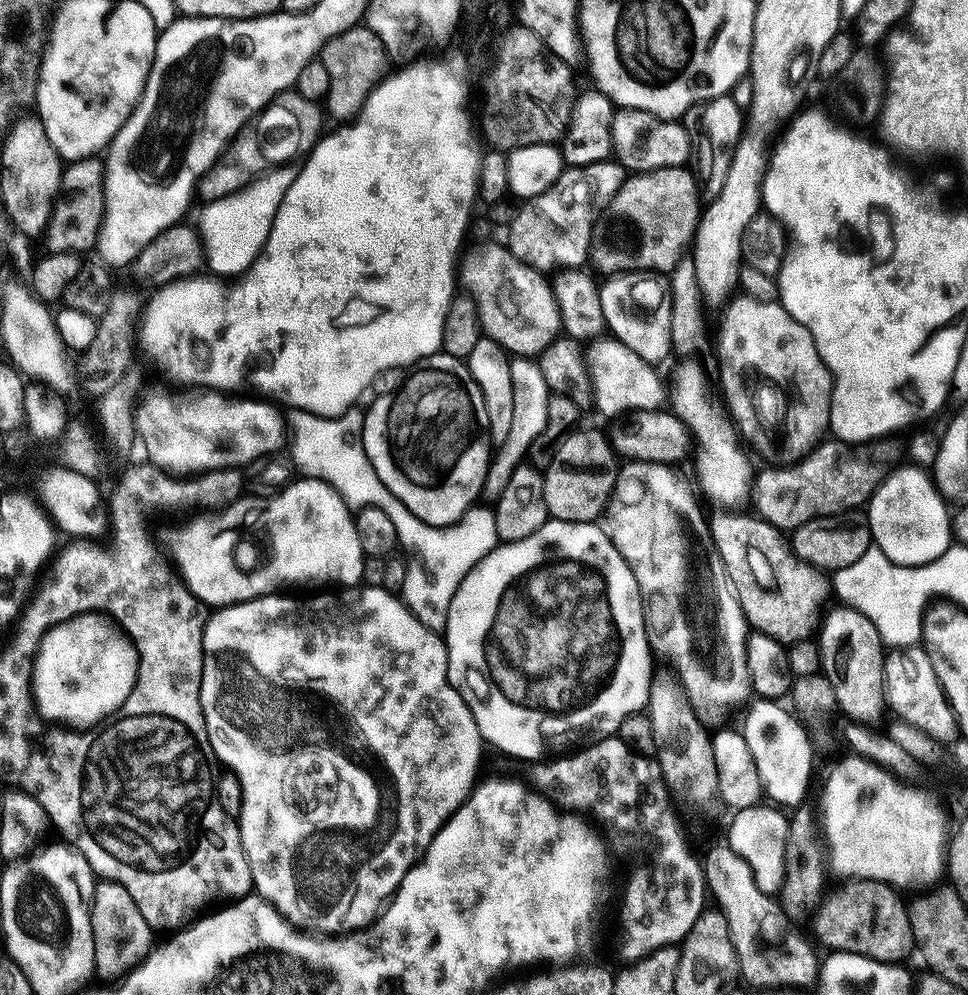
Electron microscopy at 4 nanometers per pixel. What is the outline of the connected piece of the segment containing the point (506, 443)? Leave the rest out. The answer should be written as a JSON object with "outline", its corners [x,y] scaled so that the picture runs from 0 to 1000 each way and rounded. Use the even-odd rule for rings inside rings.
{"outline":[[[533,360],[527,368],[527,384],[531,384],[531,420],[527,424],[527,436],[515,443],[511,451],[507,465],[504,467],[504,475],[500,481],[499,497],[511,501],[523,492],[523,484],[527,484],[527,476],[536,466],[542,465],[548,448],[556,436],[560,436],[566,423],[567,393],[564,388],[564,380],[560,380],[560,372],[557,365],[550,360]]]}

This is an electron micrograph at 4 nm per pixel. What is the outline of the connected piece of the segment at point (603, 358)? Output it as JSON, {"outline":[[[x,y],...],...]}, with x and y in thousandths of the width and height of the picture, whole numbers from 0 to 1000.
{"outline":[[[635,340],[624,341],[613,341],[605,350],[615,413],[620,413],[624,418],[640,418],[645,413],[653,416],[658,411],[681,411],[688,402],[688,386],[687,383],[686,386],[682,383],[682,378],[678,375],[681,373],[666,364],[664,358],[657,355],[656,350],[648,350]]]}

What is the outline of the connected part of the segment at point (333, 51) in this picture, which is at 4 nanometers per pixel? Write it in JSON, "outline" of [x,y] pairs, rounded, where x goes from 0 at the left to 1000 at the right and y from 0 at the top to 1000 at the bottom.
{"outline":[[[369,26],[341,38],[331,51],[330,60],[341,74],[341,90],[337,97],[337,113],[347,123],[363,123],[376,110],[378,98],[393,85],[403,72],[401,52],[395,46],[393,36],[378,26]]]}

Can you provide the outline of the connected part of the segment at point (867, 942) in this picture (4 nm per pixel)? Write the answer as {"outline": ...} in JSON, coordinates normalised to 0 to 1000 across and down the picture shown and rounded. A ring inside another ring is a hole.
{"outline":[[[880,882],[869,892],[864,892],[850,902],[849,908],[841,918],[843,925],[842,944],[852,949],[852,954],[866,957],[881,957],[898,961],[900,965],[910,965],[916,969],[925,969],[933,966],[933,961],[944,957],[944,946],[942,943],[942,931],[938,922],[938,909],[933,905],[931,897],[920,888],[913,888],[904,882]]]}

